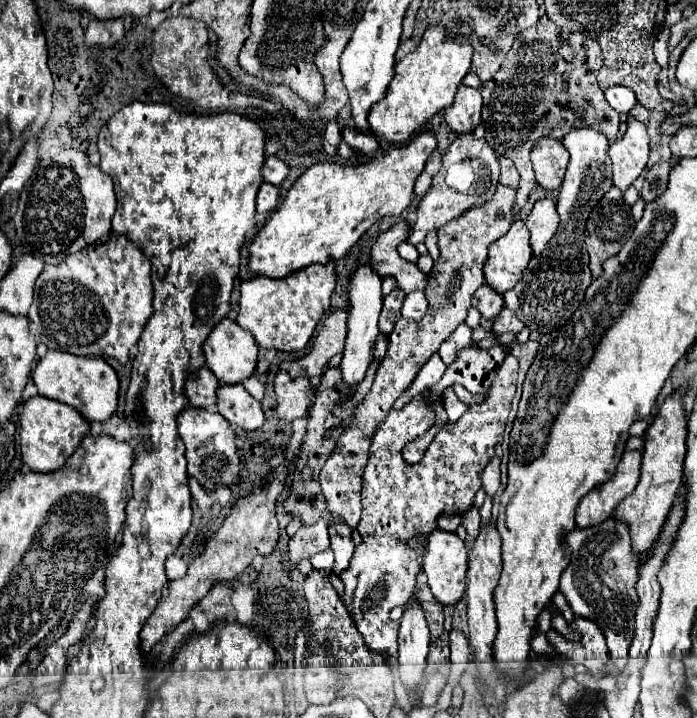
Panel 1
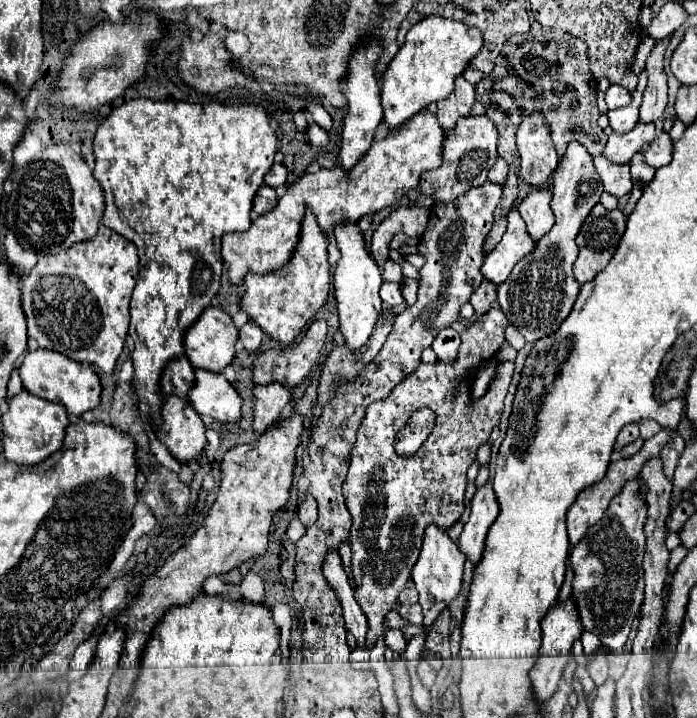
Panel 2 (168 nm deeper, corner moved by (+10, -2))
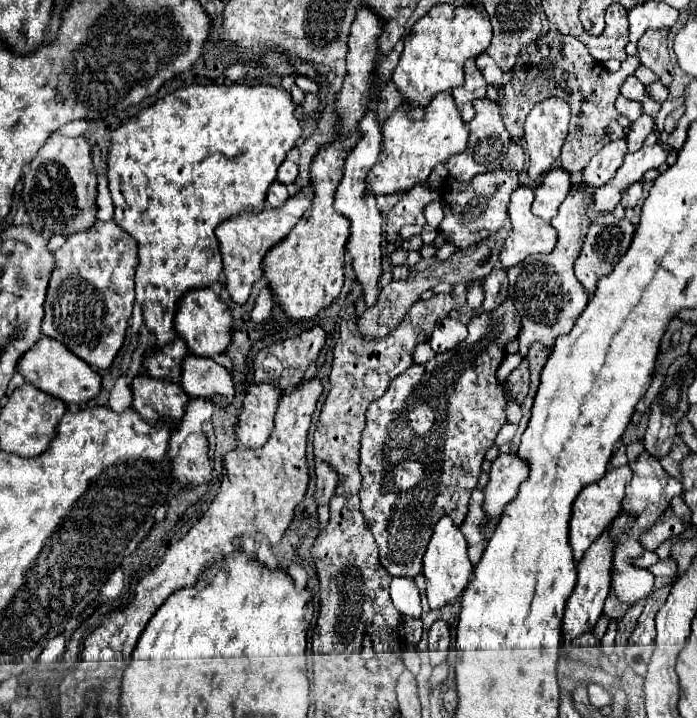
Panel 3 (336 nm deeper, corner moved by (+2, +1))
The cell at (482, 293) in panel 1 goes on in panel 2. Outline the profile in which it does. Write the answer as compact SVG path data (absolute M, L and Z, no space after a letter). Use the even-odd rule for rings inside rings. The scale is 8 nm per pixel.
M483 281L475 291L473 291L473 295L471 295L471 299L469 299L469 303L473 305L473 309L475 309L475 313L479 313L479 315L483 315L483 313L487 313L489 309L491 309L491 305L493 305L493 301L497 299L497 291L495 291L497 287L491 283L491 281Z

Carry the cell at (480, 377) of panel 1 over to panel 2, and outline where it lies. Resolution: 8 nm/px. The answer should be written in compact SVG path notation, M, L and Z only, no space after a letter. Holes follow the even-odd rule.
M453 327L443 329L433 345L431 345L439 357L439 361L457 361L457 349L459 349L459 333Z

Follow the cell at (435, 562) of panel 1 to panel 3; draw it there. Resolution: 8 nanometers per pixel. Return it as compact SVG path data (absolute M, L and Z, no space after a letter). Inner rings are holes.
M443 516L435 524L431 542L423 556L423 574L427 578L427 598L429 598L431 610L437 610L445 604L453 604L471 580L473 566L467 558L467 542L465 542L461 530L453 524L453 520L449 516Z

